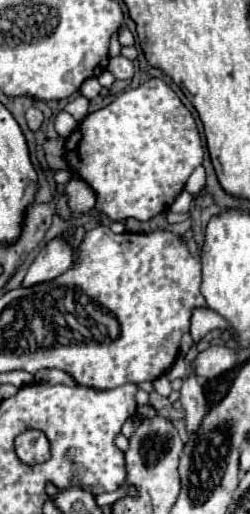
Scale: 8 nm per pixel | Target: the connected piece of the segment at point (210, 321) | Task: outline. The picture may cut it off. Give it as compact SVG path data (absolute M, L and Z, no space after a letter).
M193 308L193 312L191 312L191 336L193 336L194 343L198 343L213 328L221 328L221 330L231 332L229 322L225 322L211 308Z

